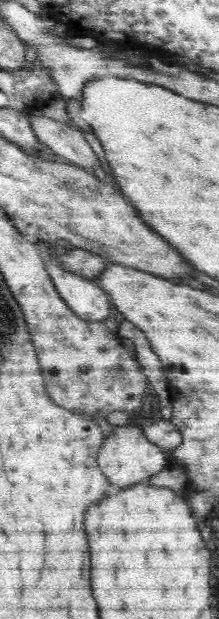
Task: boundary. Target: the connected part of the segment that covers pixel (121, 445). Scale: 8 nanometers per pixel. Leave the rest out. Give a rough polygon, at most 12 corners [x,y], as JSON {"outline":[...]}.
{"outline":[[116,426],[97,464],[119,490],[146,482],[168,452],[142,427]]}

